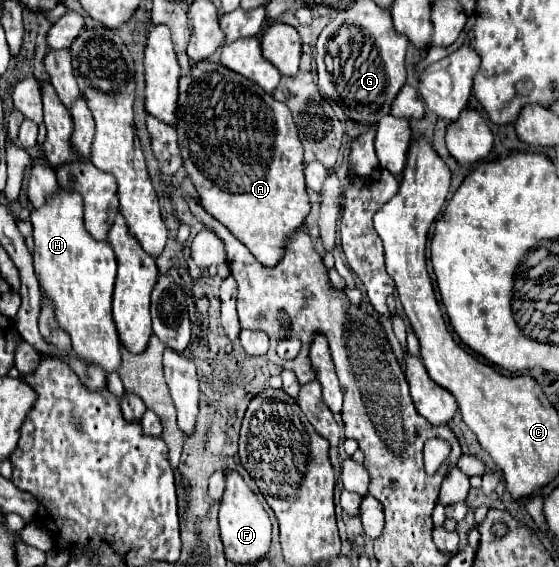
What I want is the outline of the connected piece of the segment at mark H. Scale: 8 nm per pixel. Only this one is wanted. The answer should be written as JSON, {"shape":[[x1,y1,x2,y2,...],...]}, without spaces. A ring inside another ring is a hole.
{"shape":[[60,192,50,196,46,206,32,210,34,226,34,272,46,300,54,304,54,320,70,334,72,348,88,366,100,366,106,374,122,364,120,336,112,320,112,292,116,280,116,258,108,242,88,238,82,220,82,198]]}

